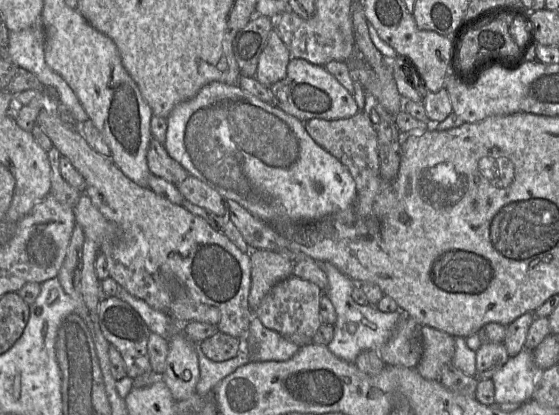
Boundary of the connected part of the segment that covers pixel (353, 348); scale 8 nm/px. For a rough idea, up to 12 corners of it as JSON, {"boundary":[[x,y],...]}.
{"boundary":[[318,262],[334,306],[334,336],[327,345],[355,363],[379,352],[400,311],[384,313],[351,296],[353,280],[330,262]]}

